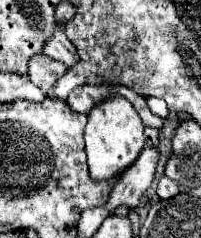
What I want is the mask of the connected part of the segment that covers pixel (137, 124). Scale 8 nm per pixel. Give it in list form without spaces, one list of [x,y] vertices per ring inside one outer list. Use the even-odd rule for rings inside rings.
[[[109,98],[99,106],[95,106],[95,110],[91,110],[85,128],[85,152],[89,176],[93,182],[113,180],[121,176],[137,160],[143,148],[145,148],[143,122],[135,112],[135,108],[125,98]]]

